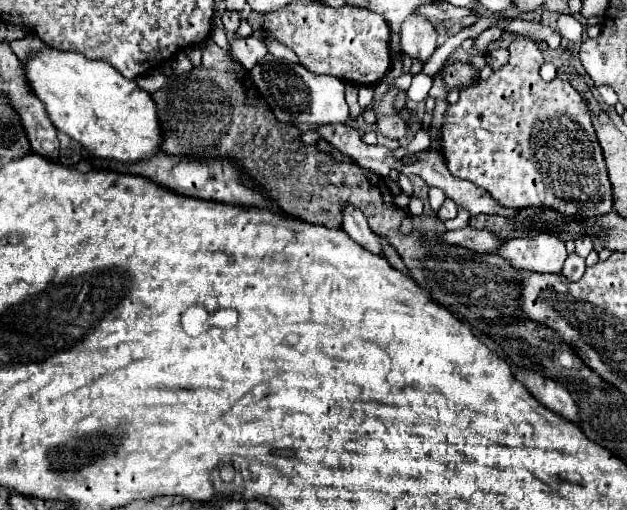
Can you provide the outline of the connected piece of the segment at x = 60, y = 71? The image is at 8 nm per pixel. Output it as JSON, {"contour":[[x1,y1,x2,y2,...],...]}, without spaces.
{"contour":[[46,46,22,60,22,72,30,92,42,100,56,130,82,144,90,156,136,162,160,150,162,134,152,96,140,90,134,80,122,78,114,66,90,60,80,52,62,52]]}

